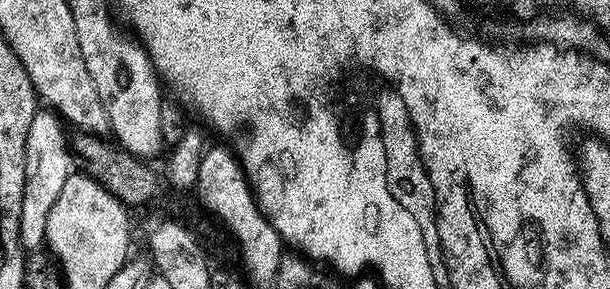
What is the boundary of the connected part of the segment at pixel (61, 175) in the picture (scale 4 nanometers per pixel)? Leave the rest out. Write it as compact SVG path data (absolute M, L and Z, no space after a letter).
M39 110L34 115L32 126L28 130L26 139L26 189L22 199L22 217L20 218L20 230L23 245L30 250L38 250L43 247L48 214L52 206L56 206L56 198L60 198L60 190L64 190L64 182L72 174L70 160L72 152L68 147L68 136L63 121L58 112L54 110Z

